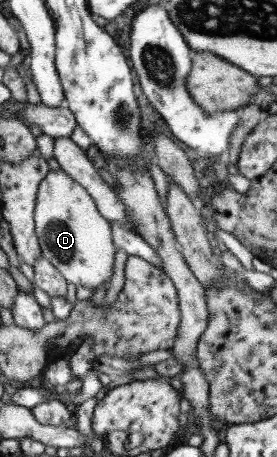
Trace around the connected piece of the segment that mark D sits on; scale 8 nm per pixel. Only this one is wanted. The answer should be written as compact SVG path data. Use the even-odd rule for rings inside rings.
M48 169L38 183L33 223L41 255L66 282L89 288L93 292L104 286L104 282L109 282L115 252L110 221L98 213L84 187L64 171Z

